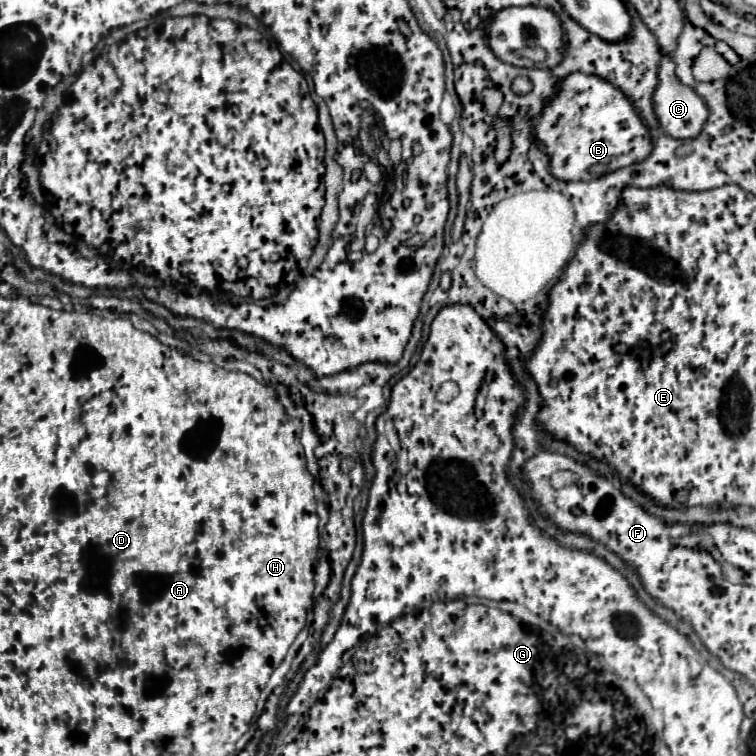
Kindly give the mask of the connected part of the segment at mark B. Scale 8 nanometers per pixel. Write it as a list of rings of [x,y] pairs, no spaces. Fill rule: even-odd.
[[[572,73],[560,81],[556,97],[536,121],[536,137],[550,157],[552,175],[562,181],[590,181],[642,163],[654,147],[650,127],[642,123],[630,97],[612,83],[584,73]]]

